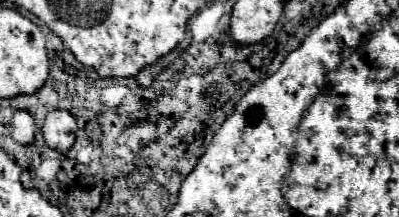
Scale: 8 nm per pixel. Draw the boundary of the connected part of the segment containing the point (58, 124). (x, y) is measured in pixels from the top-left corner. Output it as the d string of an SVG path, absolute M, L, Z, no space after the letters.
M51 110L43 122L43 136L49 148L57 152L67 152L77 134L77 122L67 110Z

